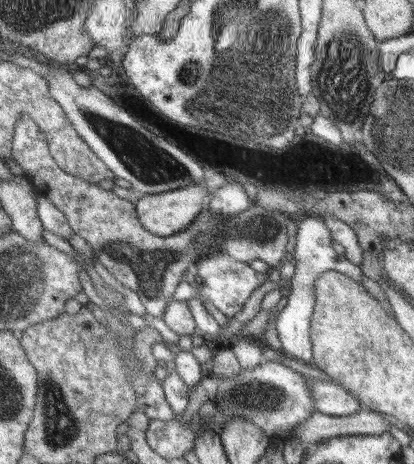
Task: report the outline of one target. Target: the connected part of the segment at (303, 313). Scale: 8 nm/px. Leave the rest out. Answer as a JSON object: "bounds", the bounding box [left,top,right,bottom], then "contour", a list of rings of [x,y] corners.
{"bounds":[275,215,363,365],"contour":[[[305,215],[299,223],[297,223],[297,235],[295,235],[295,245],[293,245],[293,265],[295,265],[295,273],[291,277],[291,285],[289,285],[289,295],[285,295],[283,307],[275,317],[275,331],[277,337],[281,341],[281,349],[287,357],[297,359],[301,363],[313,365],[313,345],[311,345],[311,315],[313,315],[313,285],[315,281],[327,273],[327,271],[337,271],[345,277],[349,277],[351,281],[355,281],[357,285],[363,287],[361,283],[361,269],[357,265],[353,265],[351,261],[347,261],[345,257],[335,255],[333,247],[331,247],[331,235],[327,231],[327,227],[323,225],[321,217],[315,215]]]}

